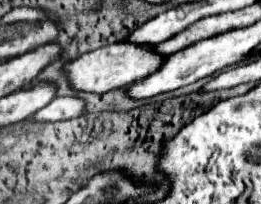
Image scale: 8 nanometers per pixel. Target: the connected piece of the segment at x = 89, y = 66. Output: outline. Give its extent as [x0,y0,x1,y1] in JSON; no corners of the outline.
[66,42,166,92]

